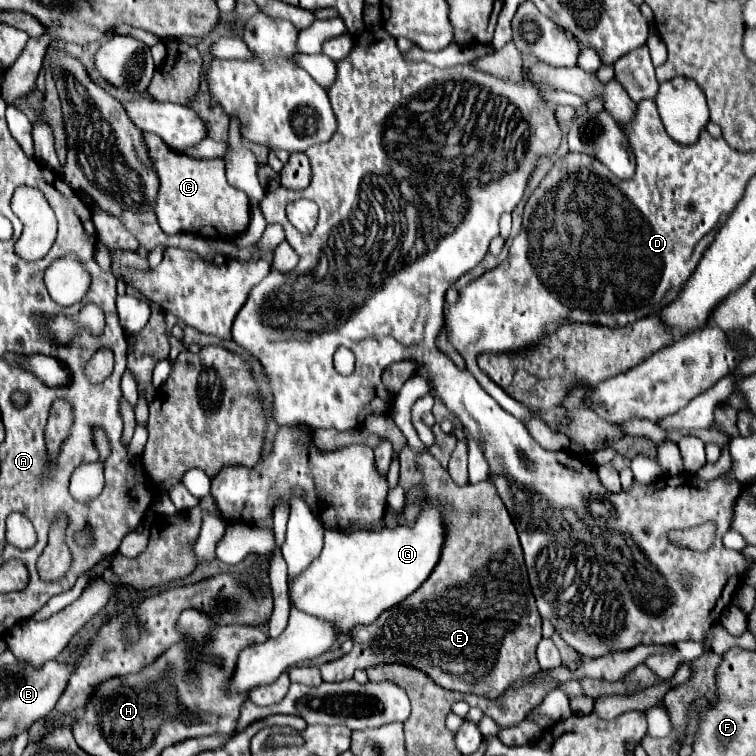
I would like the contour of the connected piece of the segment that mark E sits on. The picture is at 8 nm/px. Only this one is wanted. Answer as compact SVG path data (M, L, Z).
M408 446L400 452L400 486L406 492L414 486L422 488L422 498L406 506L406 512L402 514L404 524L412 524L412 520L416 520L416 512L420 512L420 504L424 504L424 500L440 500L440 504L444 504L444 528L448 528L448 536L444 538L440 564L436 564L432 576L428 576L428 580L412 596L408 596L398 606L382 612L380 620L376 620L374 624L362 626L362 644L354 642L350 654L342 656L340 660L322 664L322 680L340 682L352 678L354 670L358 668L398 662L426 672L436 684L446 690L464 694L474 692L478 696L494 700L514 680L526 678L540 670L536 660L536 646L542 638L540 614L530 590L522 548L510 514L504 508L492 482L486 480L480 484L456 486L450 474L438 464L432 454L416 454Z

